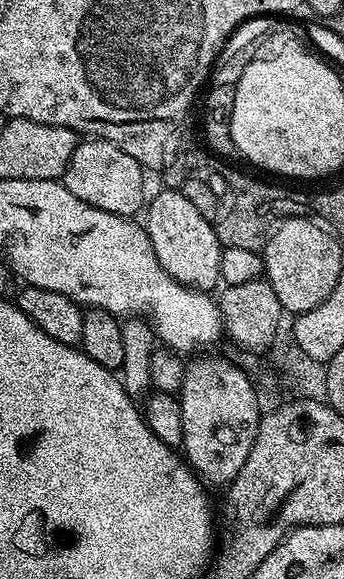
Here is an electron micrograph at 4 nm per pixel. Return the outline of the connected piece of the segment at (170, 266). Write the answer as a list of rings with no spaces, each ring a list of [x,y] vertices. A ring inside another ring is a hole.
[[[180,188],[165,189],[162,193],[155,194],[154,197],[152,194],[148,198],[147,212],[144,217],[145,225],[143,224],[143,229],[151,239],[151,249],[155,251],[155,255],[162,267],[176,281],[192,289],[200,289],[202,291],[213,291],[213,288],[215,288],[214,290],[218,288],[221,281],[221,251],[223,246],[215,235],[213,225],[207,223],[207,219],[203,219],[203,215],[199,215],[199,207],[195,207],[195,203],[191,203],[191,199],[187,199],[181,193]]]

